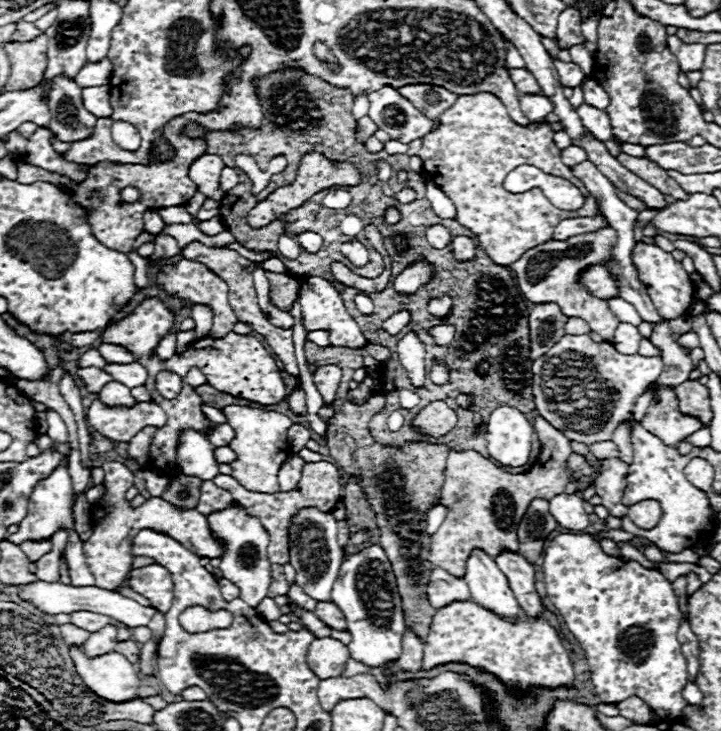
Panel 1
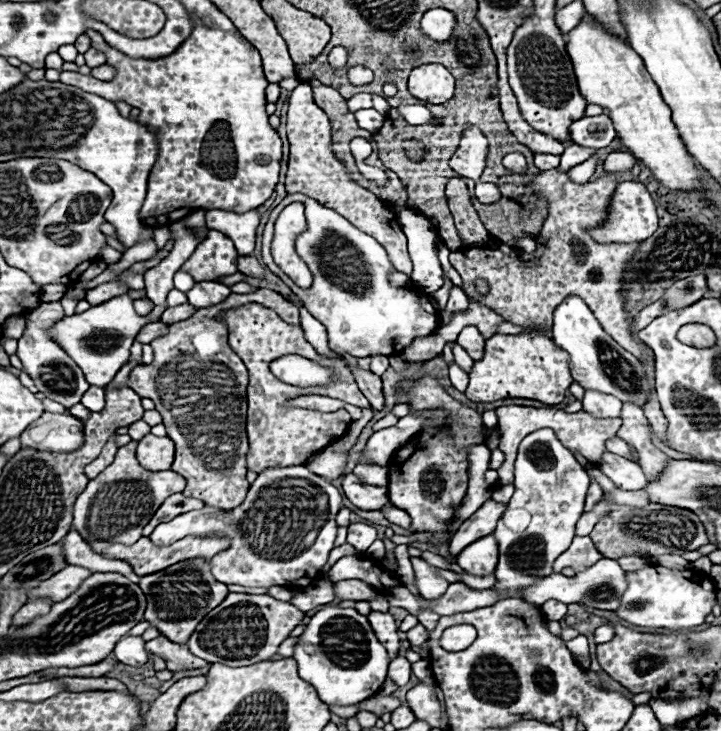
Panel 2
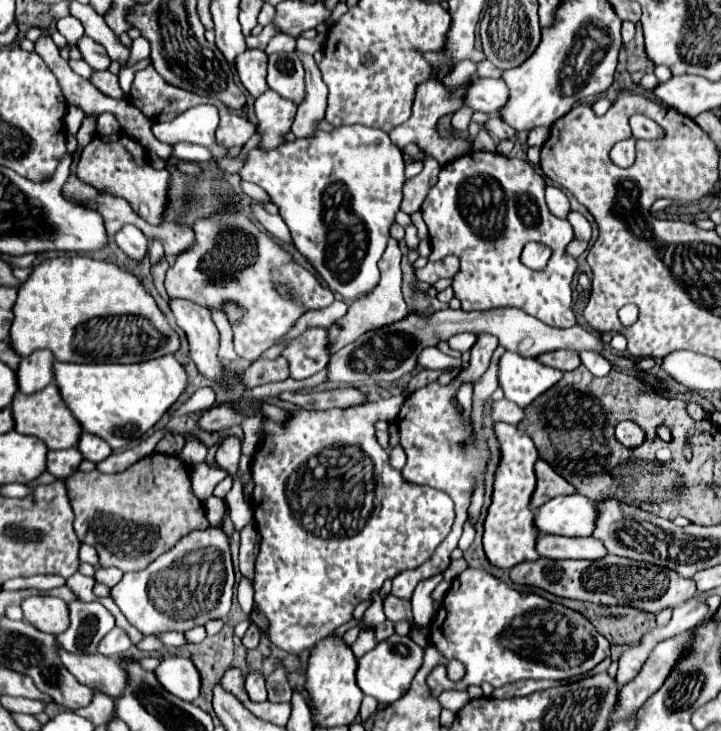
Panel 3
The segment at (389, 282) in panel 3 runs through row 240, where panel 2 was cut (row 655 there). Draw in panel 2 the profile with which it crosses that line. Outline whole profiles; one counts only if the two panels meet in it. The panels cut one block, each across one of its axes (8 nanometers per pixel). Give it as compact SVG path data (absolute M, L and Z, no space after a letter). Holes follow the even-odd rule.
M370 612L368 620L372 624L372 630L376 638L386 646L390 660L396 658L398 648L400 648L400 638L398 638L398 628L394 624L394 618L384 612Z

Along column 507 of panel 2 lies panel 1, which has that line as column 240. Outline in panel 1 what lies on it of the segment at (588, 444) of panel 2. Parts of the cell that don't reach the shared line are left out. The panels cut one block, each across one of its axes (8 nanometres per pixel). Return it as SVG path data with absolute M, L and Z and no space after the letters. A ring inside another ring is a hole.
M226 406L222 412L226 414L228 424L236 432L236 438L230 444L230 448L238 454L238 460L230 464L234 468L232 476L252 492L280 492L278 470L290 454L286 432L292 426L292 420L286 414L274 410L258 410L250 406Z

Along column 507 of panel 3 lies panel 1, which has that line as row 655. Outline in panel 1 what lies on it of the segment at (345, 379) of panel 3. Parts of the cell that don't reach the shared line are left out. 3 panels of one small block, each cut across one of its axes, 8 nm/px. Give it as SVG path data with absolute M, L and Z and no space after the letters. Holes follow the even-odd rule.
M316 638L308 650L308 666L320 676L320 680L340 676L348 658L348 646L334 638Z

